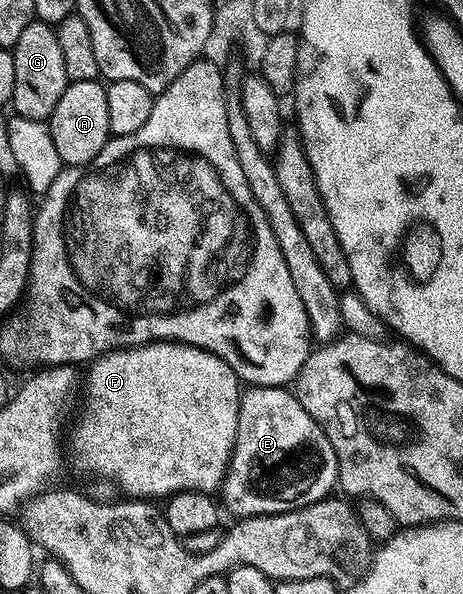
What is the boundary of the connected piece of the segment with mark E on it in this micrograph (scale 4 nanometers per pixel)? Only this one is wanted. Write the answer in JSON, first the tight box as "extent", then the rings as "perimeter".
{"extent":[219,386,337,518],"perimeter":[[[253,386],[242,391],[235,446],[229,459],[229,468],[225,472],[225,479],[222,480],[219,489],[219,500],[224,511],[226,508],[233,518],[269,516],[294,511],[296,508],[305,508],[308,504],[326,499],[332,493],[329,491],[337,487],[335,450],[325,431],[315,422],[315,418],[311,418],[311,414],[303,410],[296,395],[285,386]]]}

